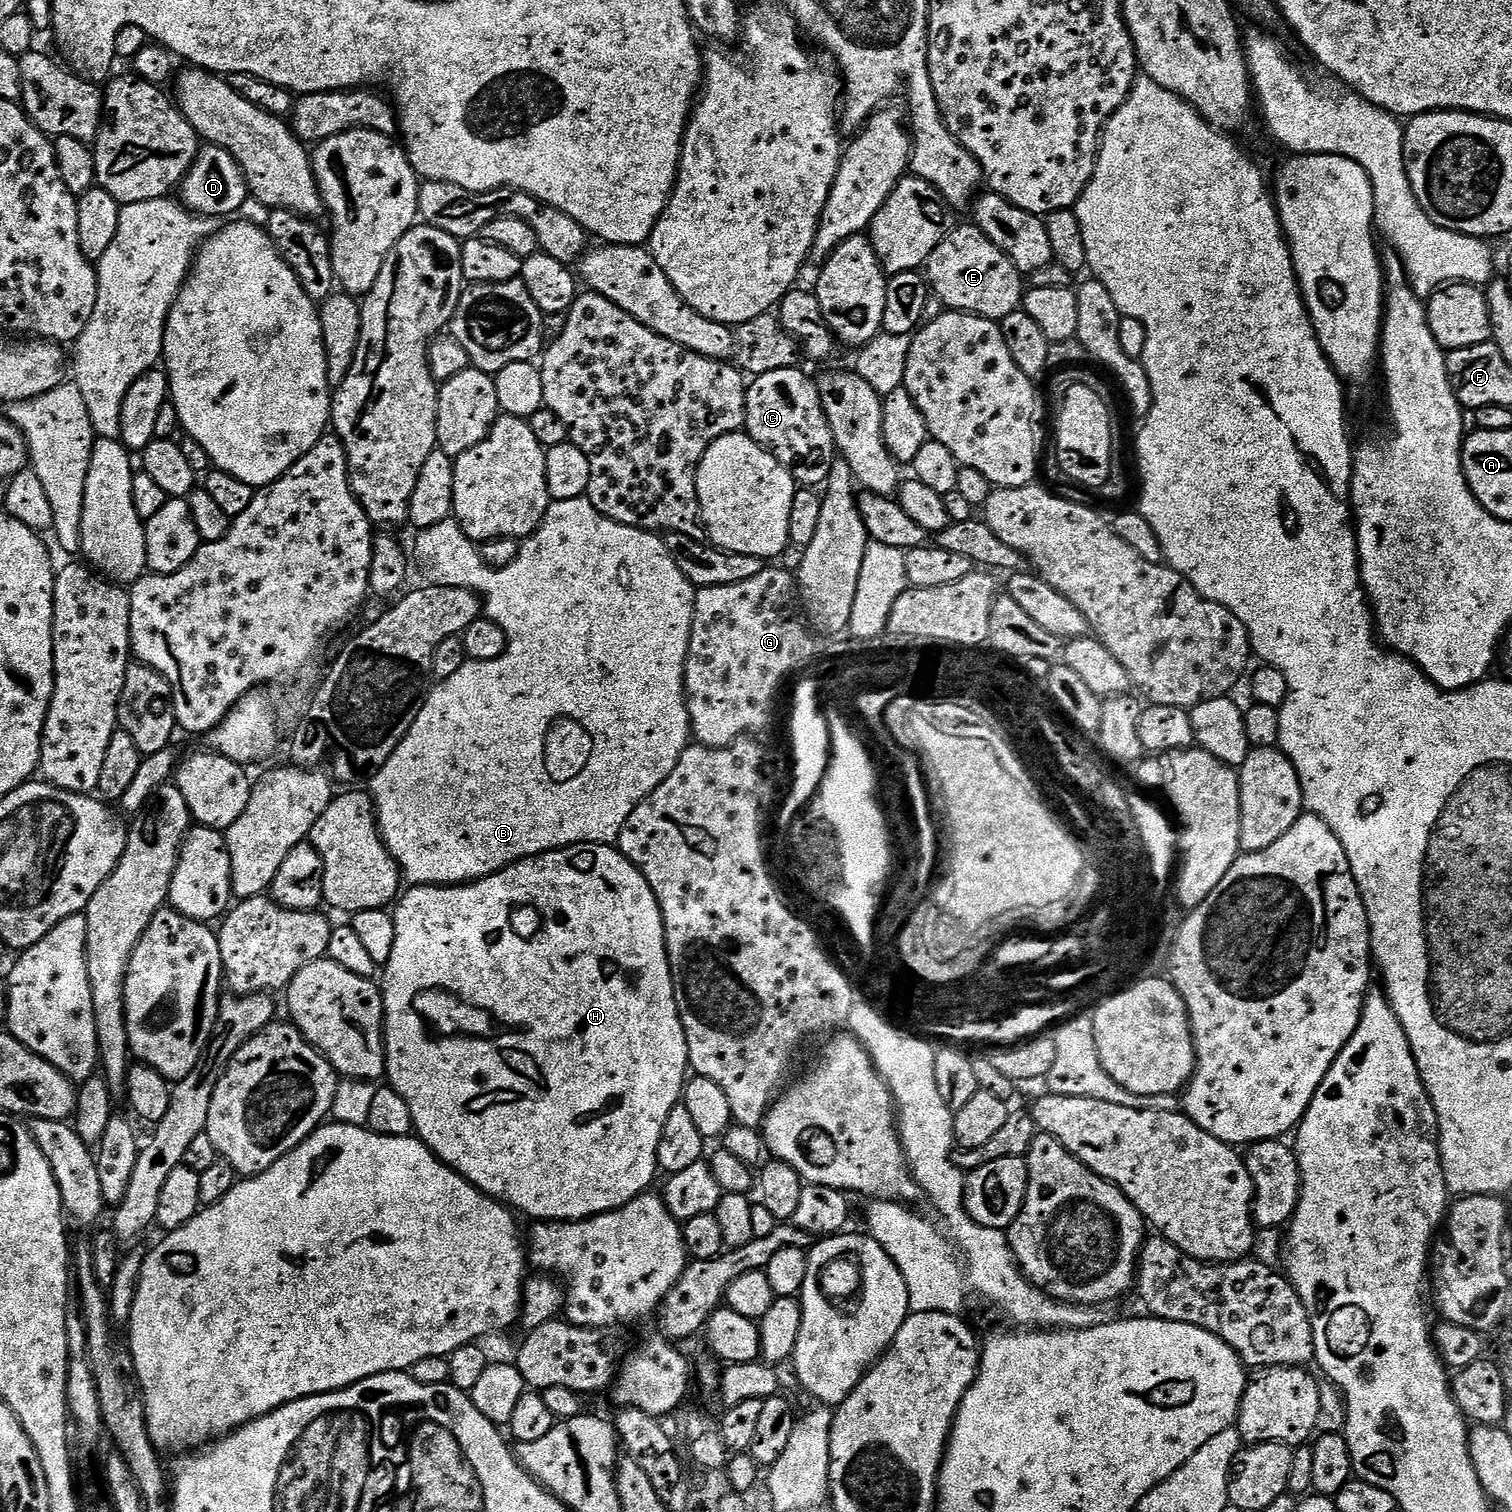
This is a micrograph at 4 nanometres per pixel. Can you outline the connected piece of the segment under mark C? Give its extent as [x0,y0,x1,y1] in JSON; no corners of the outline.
[744,367,838,486]

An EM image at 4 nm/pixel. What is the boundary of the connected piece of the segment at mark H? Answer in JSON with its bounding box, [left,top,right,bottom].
[382,844,690,1222]

